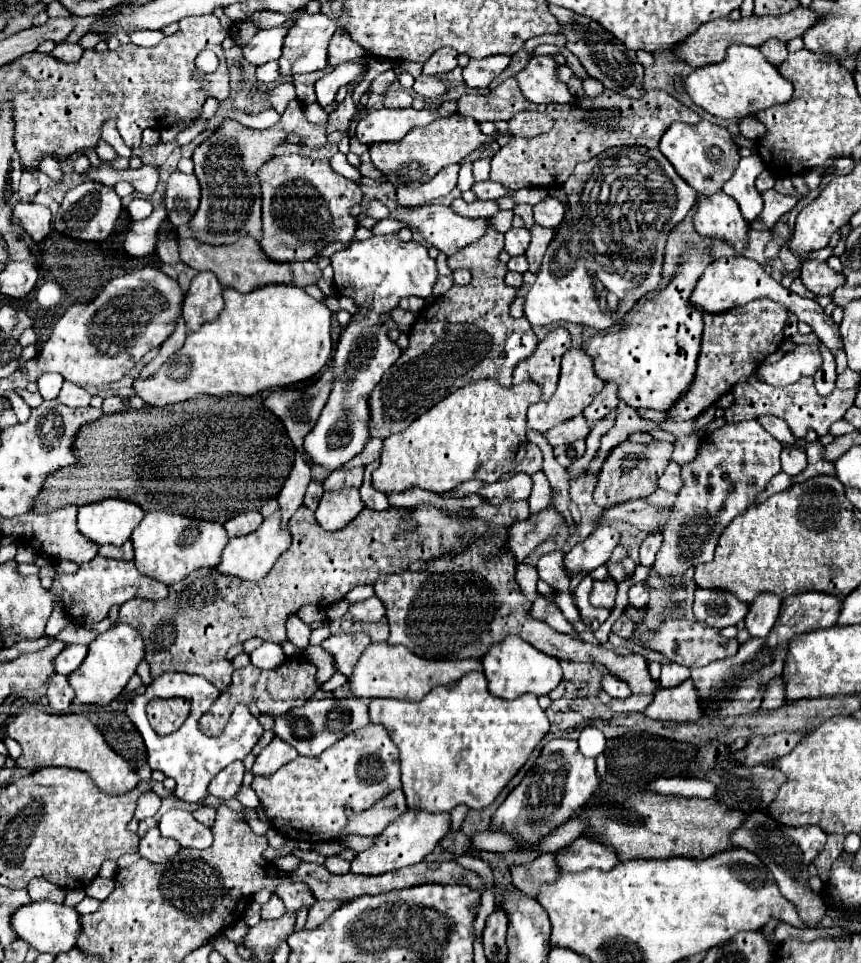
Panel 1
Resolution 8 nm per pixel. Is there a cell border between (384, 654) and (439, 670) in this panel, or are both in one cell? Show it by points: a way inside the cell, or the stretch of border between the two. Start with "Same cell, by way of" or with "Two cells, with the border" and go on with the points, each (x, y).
Same cell, by way of (411, 662)

